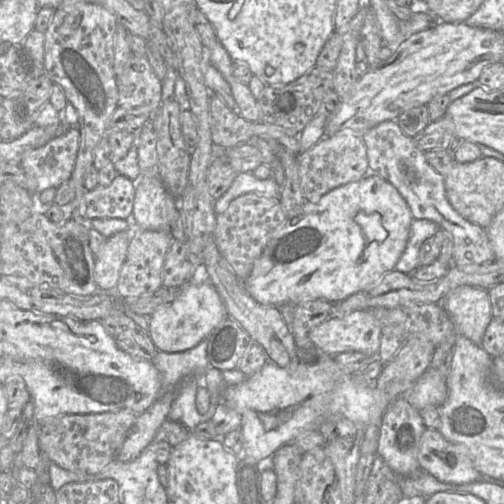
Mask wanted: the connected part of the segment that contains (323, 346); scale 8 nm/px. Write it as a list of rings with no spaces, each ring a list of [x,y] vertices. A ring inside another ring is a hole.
[[[355,310],[346,315],[332,315],[310,333],[319,355],[335,356],[348,351],[377,354],[382,326],[370,310]]]

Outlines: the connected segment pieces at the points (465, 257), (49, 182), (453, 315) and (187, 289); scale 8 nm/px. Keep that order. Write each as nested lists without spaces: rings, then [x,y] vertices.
[[[397,120],[384,121],[363,133],[367,149],[369,173],[393,184],[406,199],[414,219],[427,219],[438,224],[453,239],[453,266],[483,264],[496,259],[483,227],[464,219],[450,204],[444,175],[438,173],[426,160],[414,137],[403,133]]]
[[[77,125],[66,126],[61,134],[21,157],[19,163],[35,182],[35,193],[47,188],[58,188],[71,178],[79,140]]]
[[[460,286],[449,292],[441,303],[457,333],[481,345],[493,317],[488,289]]]
[[[209,282],[202,284],[187,283],[177,290],[175,298],[163,304],[151,315],[148,333],[160,352],[181,352],[195,347],[207,339],[212,330],[226,317],[225,306]]]

